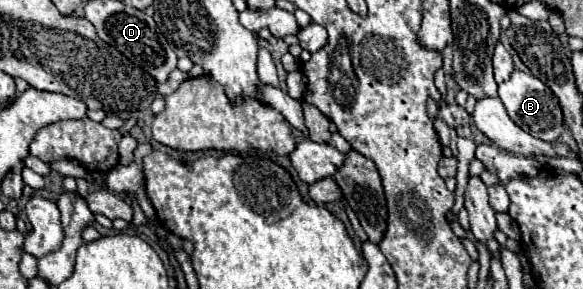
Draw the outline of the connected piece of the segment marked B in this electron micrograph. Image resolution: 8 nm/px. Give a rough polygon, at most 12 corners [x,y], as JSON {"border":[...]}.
{"border":[[534,75],[500,83],[510,119],[546,143],[562,135],[562,109]]}

